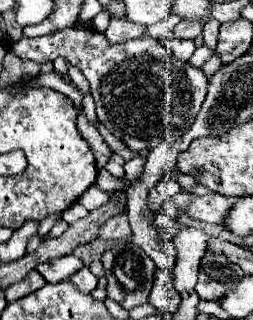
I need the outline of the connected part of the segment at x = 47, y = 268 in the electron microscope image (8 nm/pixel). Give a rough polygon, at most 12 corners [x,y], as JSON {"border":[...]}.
{"border":[[75,255],[41,263],[47,283],[67,281],[85,263]]}

